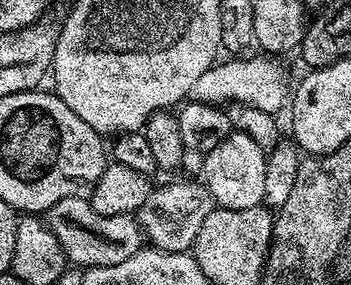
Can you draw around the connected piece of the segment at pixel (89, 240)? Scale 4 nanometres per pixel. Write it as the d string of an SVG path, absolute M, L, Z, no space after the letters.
M66 197L58 201L46 212L46 222L54 237L58 237L58 245L62 245L65 260L81 269L119 265L121 261L126 261L126 257L134 257L134 253L142 250L146 243L139 222L132 215L102 216L94 211L89 200L84 197Z

